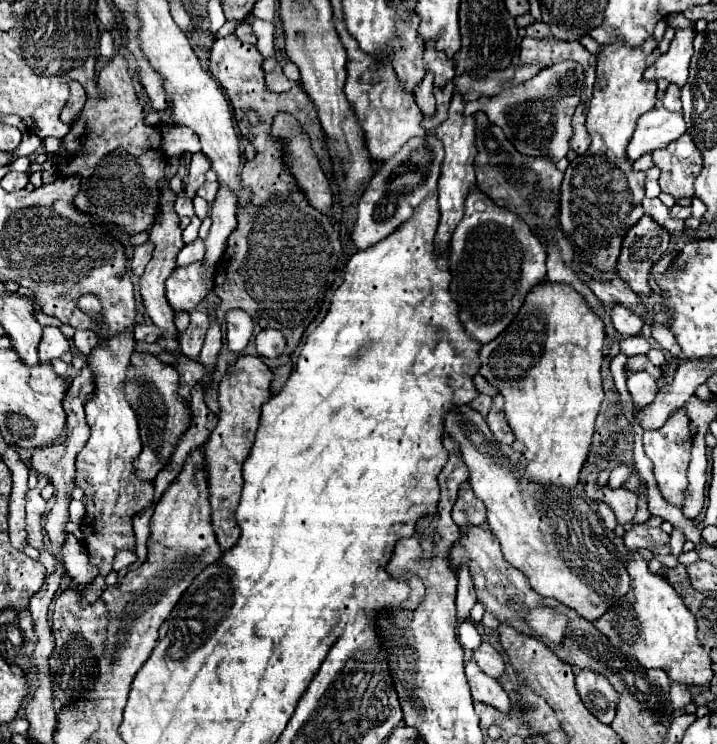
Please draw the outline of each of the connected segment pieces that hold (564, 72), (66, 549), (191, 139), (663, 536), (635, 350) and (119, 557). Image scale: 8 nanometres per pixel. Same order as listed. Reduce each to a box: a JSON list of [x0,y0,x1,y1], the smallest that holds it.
[[466,62,584,162],[58,534,96,584],[160,124,200,158],[624,524,670,556],[620,336,650,356],[112,550,137,571]]

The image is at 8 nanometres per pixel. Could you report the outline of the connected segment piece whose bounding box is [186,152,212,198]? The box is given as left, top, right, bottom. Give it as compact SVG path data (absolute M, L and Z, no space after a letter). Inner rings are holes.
M202 152L194 154L192 156L192 162L190 162L190 176L188 176L188 186L186 186L186 194L190 198L196 196L196 190L206 182L206 172L210 170L210 160L208 156L204 156Z

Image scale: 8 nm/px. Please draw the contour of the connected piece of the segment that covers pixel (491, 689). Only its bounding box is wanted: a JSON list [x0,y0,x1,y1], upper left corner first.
[466,660,512,714]

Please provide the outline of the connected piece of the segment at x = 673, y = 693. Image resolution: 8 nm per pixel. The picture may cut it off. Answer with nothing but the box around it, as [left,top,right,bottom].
[670,682,692,710]

